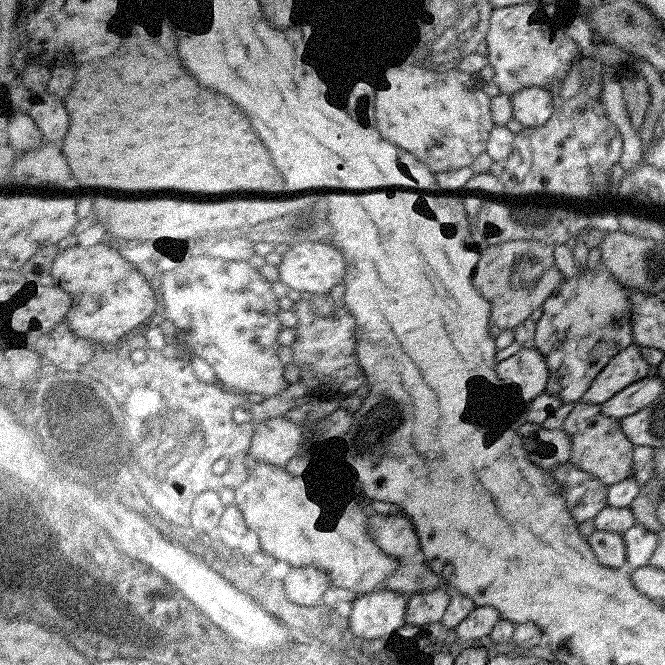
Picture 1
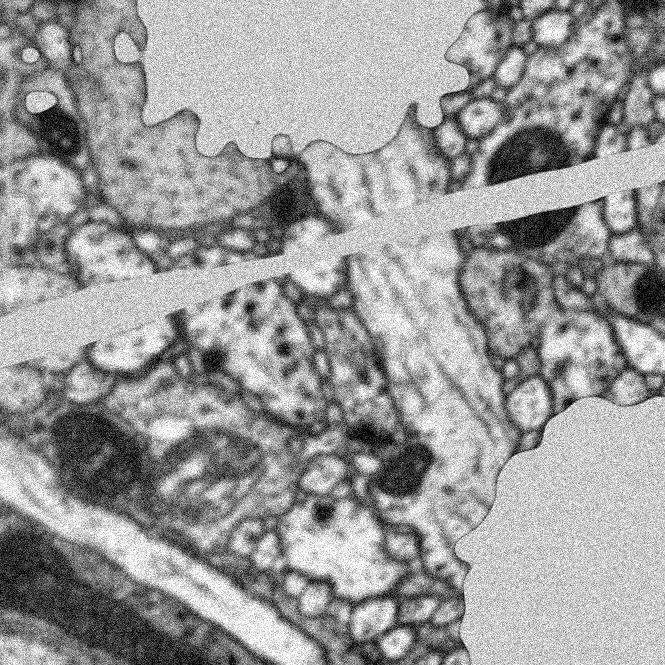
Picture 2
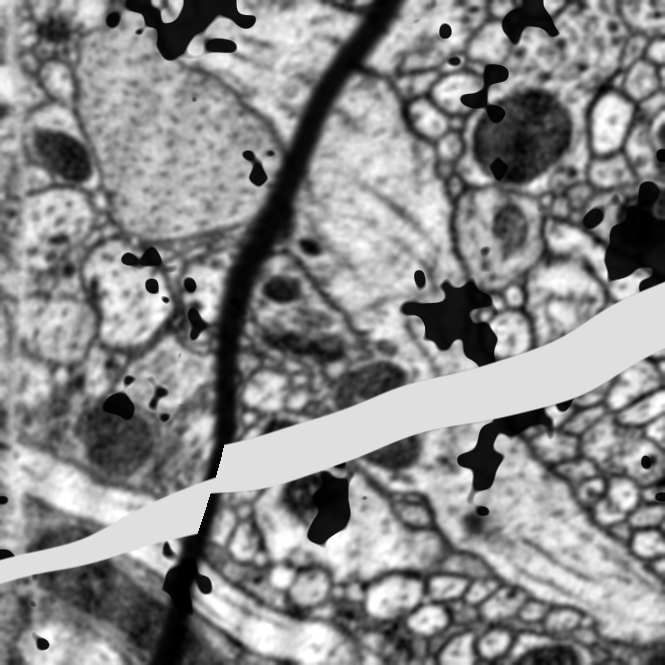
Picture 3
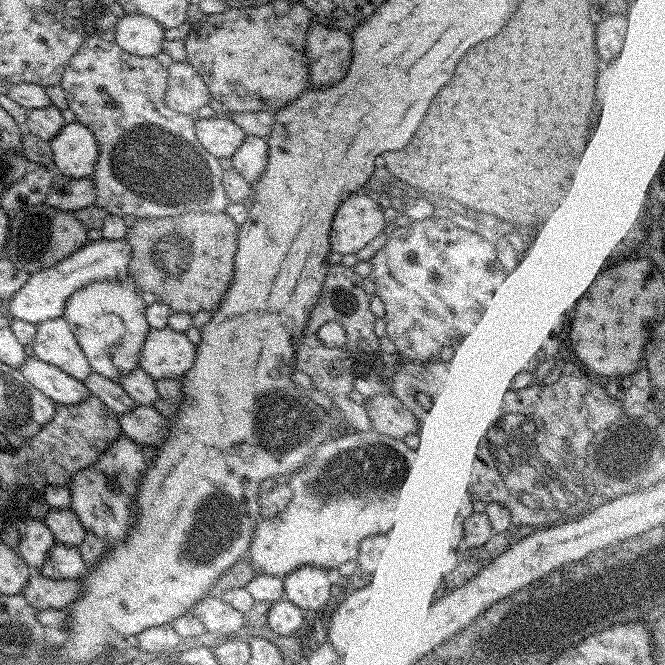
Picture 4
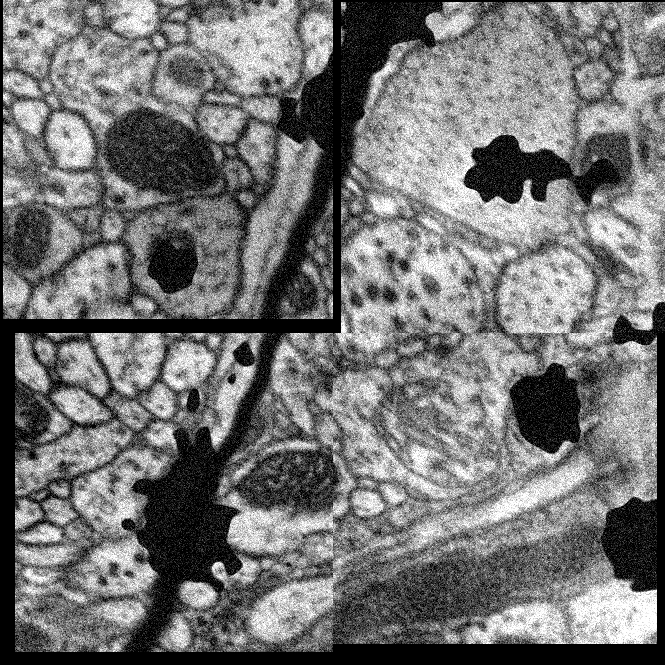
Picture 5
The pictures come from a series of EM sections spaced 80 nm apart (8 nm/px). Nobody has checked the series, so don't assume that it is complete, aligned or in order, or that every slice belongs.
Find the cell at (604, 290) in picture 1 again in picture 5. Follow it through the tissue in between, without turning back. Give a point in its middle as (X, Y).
(134, 350)

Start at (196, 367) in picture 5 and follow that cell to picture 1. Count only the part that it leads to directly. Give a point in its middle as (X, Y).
(521, 372)

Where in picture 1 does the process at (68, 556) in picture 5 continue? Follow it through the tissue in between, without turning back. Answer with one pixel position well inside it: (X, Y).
(653, 583)

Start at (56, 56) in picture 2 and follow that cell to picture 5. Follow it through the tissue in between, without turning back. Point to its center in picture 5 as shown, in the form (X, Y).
(594, 79)

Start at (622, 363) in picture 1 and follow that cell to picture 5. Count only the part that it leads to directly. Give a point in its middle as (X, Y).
(77, 364)

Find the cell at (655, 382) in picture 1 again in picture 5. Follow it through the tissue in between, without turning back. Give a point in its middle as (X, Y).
(84, 409)

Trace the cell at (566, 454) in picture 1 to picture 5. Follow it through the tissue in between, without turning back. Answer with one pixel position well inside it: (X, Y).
(161, 435)

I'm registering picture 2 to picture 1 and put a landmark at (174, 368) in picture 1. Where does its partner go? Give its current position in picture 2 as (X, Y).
(211, 395)

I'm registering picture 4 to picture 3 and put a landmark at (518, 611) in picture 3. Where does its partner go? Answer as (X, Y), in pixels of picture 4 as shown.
(204, 625)

